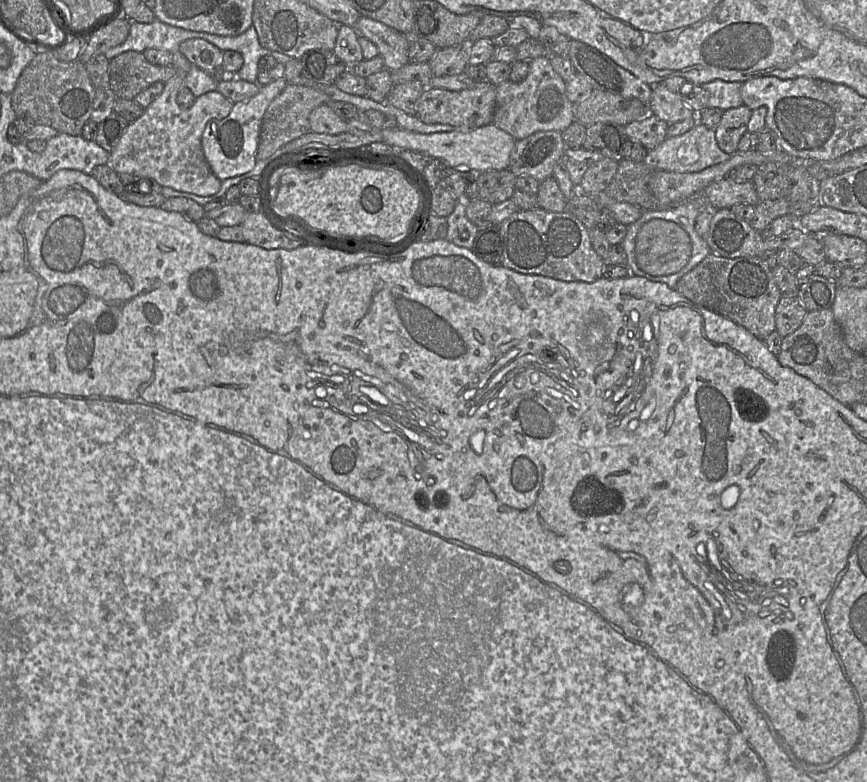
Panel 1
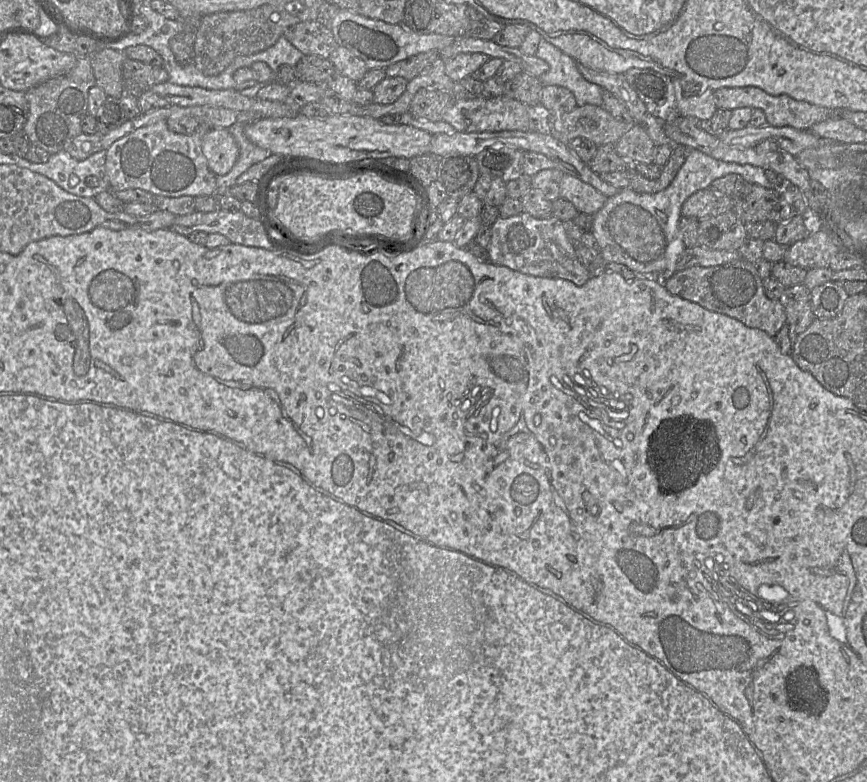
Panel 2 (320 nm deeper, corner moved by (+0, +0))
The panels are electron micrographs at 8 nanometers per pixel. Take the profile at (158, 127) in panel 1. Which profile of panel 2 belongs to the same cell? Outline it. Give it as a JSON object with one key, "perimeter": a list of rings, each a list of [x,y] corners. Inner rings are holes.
{"perimeter":[[[166,120],[143,126],[113,142],[106,150],[105,169],[109,178],[109,189],[124,190],[137,188],[154,195],[179,196],[210,196],[217,188],[216,176],[209,169],[202,152],[202,139],[209,130],[207,125],[199,124],[192,134],[184,135],[170,131]]]}

